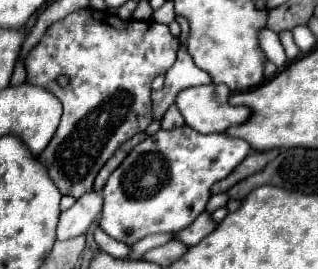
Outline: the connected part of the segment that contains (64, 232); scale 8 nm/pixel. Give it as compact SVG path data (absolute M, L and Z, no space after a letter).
M95 190L83 194L69 210L61 212L59 226L57 226L57 240L67 240L79 234L85 234L91 222L99 216L101 212L103 198Z

